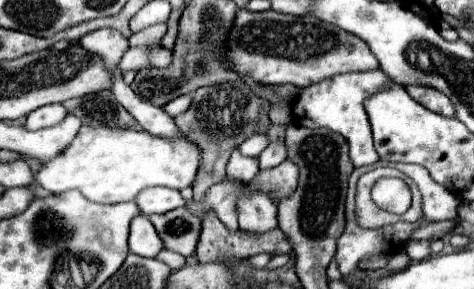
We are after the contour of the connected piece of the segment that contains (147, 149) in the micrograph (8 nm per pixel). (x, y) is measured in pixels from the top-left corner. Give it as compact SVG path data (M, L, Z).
M82 126L72 146L68 146L60 156L56 156L56 160L50 160L48 164L40 166L36 182L52 194L62 194L66 190L78 188L92 202L116 204L130 202L144 188L152 186L168 186L176 190L192 186L200 162L200 148L184 134L180 138L168 140L132 128Z

